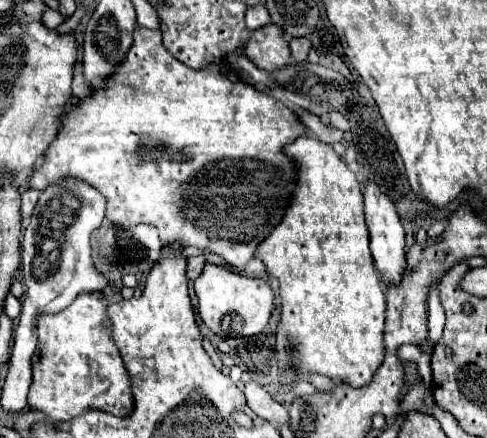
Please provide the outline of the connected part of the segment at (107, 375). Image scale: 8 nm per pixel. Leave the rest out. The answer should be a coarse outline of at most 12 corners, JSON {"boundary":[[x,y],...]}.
{"boundary":[[101,292],[41,316],[29,408],[133,410]]}

